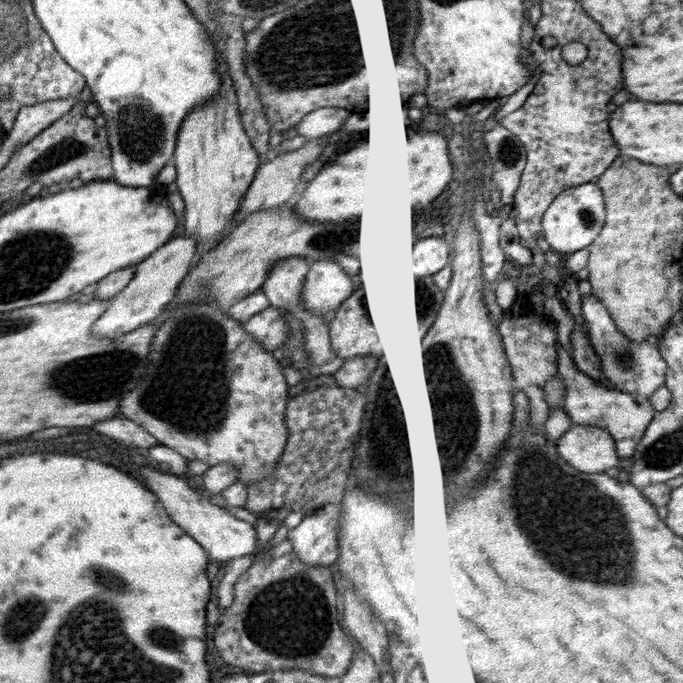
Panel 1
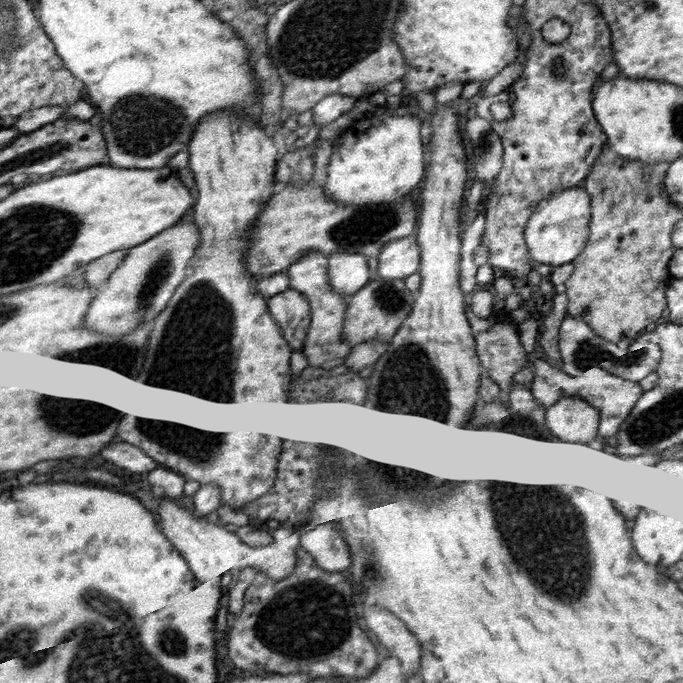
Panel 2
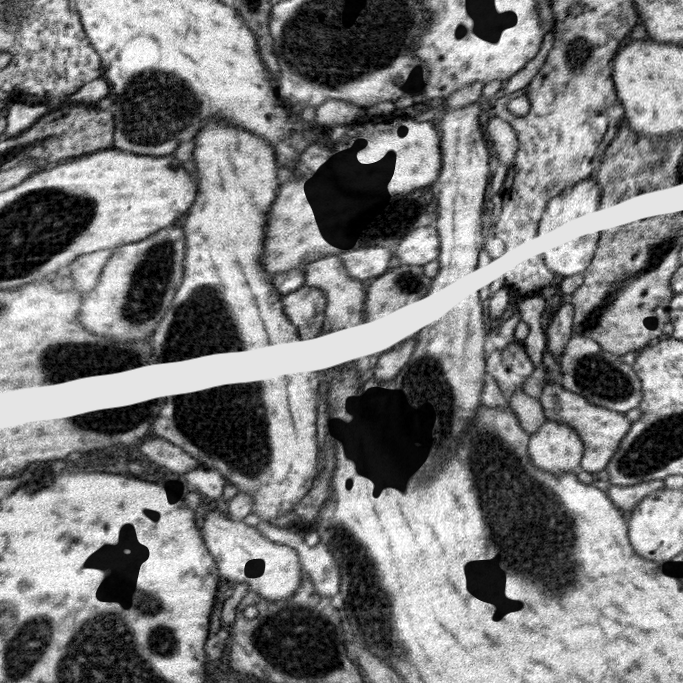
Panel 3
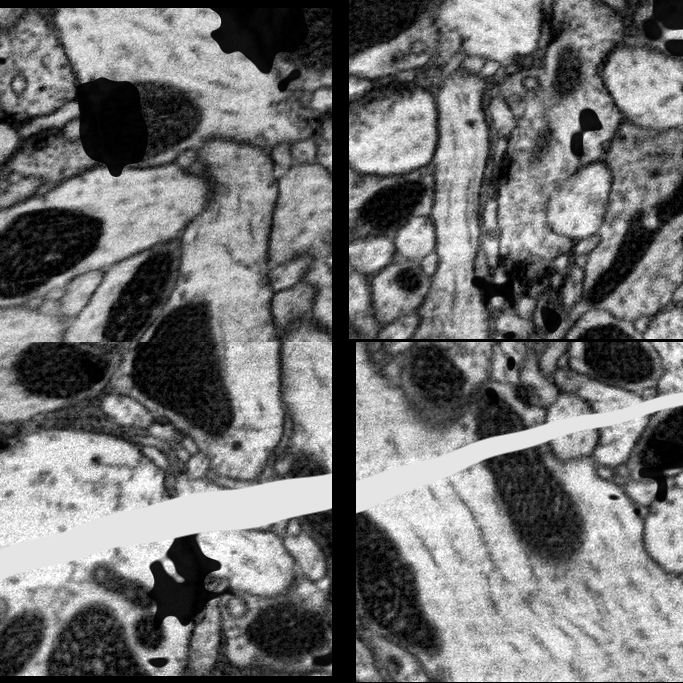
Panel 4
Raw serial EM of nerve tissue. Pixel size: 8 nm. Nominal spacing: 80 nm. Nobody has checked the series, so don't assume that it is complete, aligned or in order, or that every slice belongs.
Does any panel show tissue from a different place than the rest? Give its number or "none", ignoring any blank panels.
none

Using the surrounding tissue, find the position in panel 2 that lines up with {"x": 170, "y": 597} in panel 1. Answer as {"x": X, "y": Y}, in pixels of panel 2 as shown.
{"x": 186, "y": 605}

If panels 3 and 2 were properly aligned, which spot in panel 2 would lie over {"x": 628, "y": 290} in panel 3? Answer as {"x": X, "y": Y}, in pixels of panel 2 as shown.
{"x": 627, "y": 273}

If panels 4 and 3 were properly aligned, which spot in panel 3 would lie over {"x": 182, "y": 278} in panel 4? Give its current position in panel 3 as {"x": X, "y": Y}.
{"x": 184, "y": 271}

